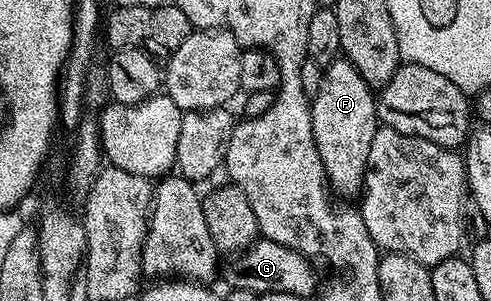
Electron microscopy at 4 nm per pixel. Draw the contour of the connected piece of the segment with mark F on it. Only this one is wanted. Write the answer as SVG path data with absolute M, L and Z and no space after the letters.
M337 59L324 66L322 84L311 98L312 130L318 155L322 155L324 170L333 194L352 199L364 188L364 172L370 159L370 143L378 128L377 94L372 86L358 75L354 63Z

